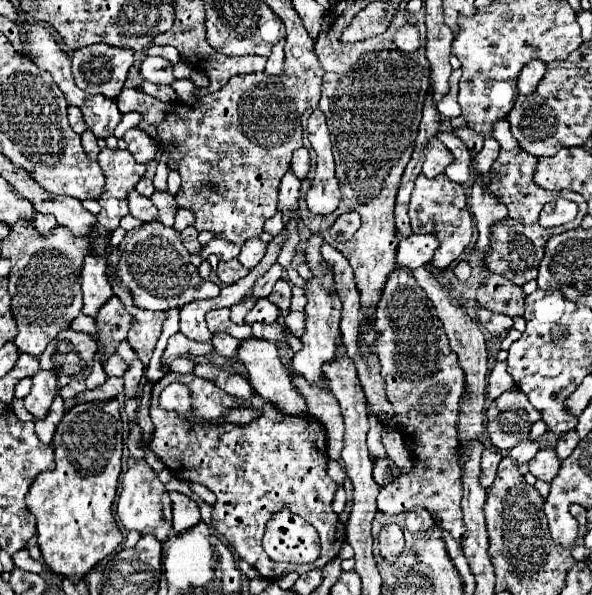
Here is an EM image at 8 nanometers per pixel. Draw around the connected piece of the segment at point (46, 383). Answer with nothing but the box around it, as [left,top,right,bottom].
[23,371,57,419]

